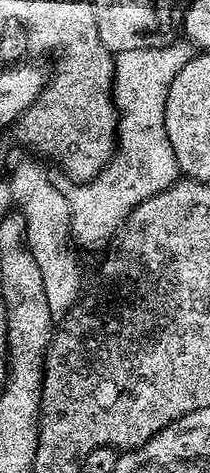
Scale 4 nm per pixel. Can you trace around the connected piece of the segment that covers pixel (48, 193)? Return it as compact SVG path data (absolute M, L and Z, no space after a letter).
M26 168L26 200L18 196L18 203L18 208L26 219L26 244L32 258L36 258L36 266L40 266L40 275L44 278L48 310L52 310L55 322L61 322L84 292L82 268L78 265L79 253L70 235L68 198L64 198L64 194L60 194L55 185L46 188L46 184L38 184L38 172L34 172L34 168Z

